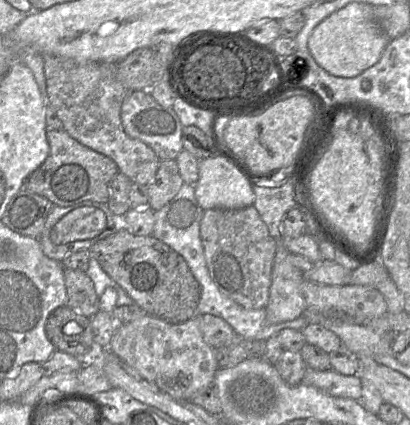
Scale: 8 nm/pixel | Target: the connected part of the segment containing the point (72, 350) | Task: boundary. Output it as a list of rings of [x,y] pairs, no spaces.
[[[68,305],[55,309],[49,315],[45,332],[56,350],[77,358],[86,356],[94,342],[91,318]]]

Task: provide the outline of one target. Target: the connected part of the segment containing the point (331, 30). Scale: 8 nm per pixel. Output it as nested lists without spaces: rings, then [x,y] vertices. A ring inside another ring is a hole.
[[[353,2],[320,22],[308,39],[308,49],[316,63],[329,74],[353,78],[375,65],[390,42],[370,4]]]

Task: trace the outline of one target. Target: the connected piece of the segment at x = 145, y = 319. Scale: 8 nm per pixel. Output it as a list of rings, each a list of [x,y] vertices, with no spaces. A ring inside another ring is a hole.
[[[145,314],[132,322],[118,324],[107,349],[160,391],[179,400],[190,401],[198,391],[213,386],[219,370],[218,350],[204,341],[199,315],[174,324]]]

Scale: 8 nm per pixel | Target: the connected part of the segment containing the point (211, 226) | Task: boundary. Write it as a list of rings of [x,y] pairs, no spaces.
[[[248,206],[240,209],[204,210],[200,237],[210,277],[218,289],[245,309],[266,308],[279,241],[270,235],[257,209]]]

